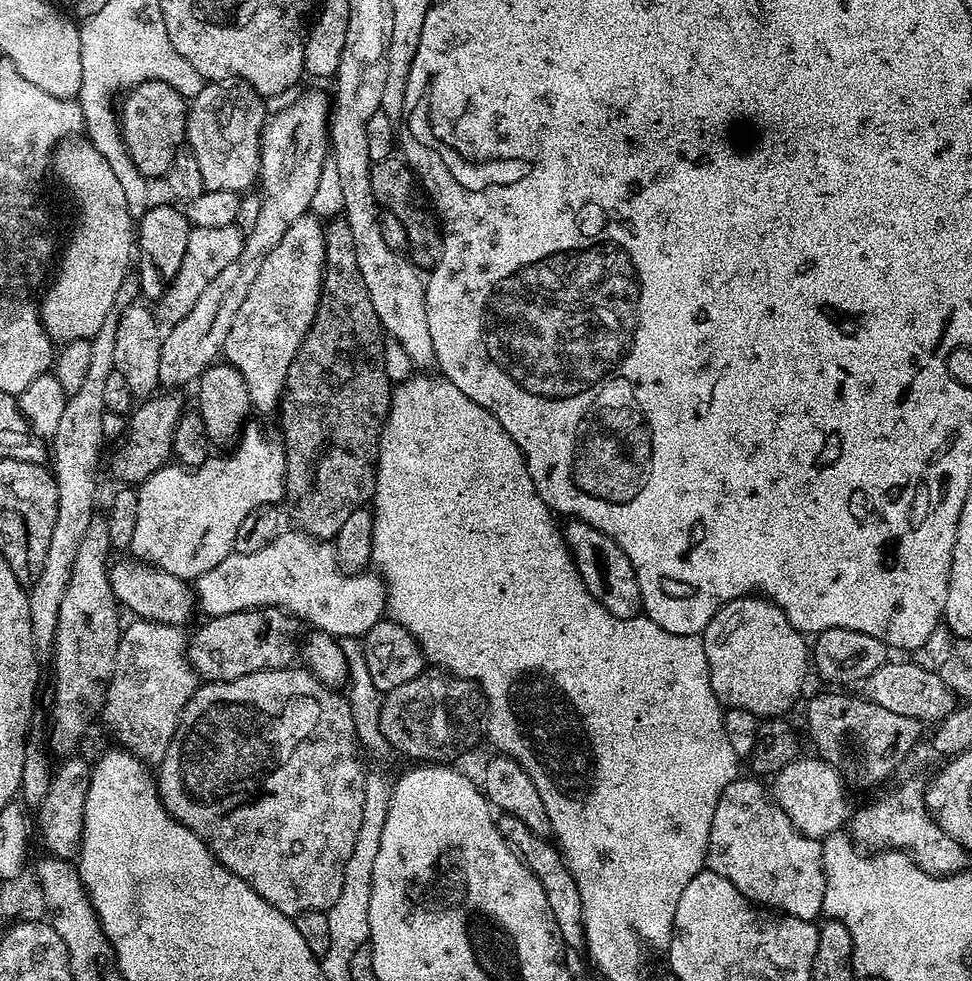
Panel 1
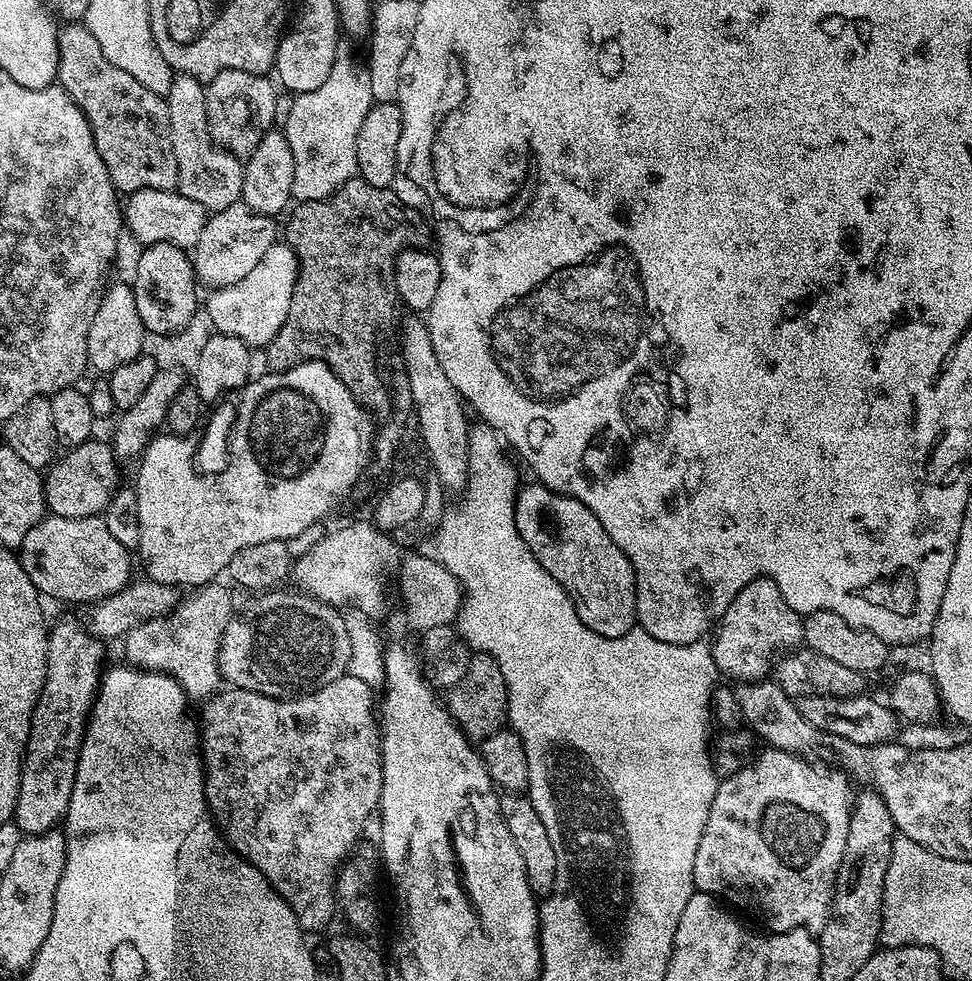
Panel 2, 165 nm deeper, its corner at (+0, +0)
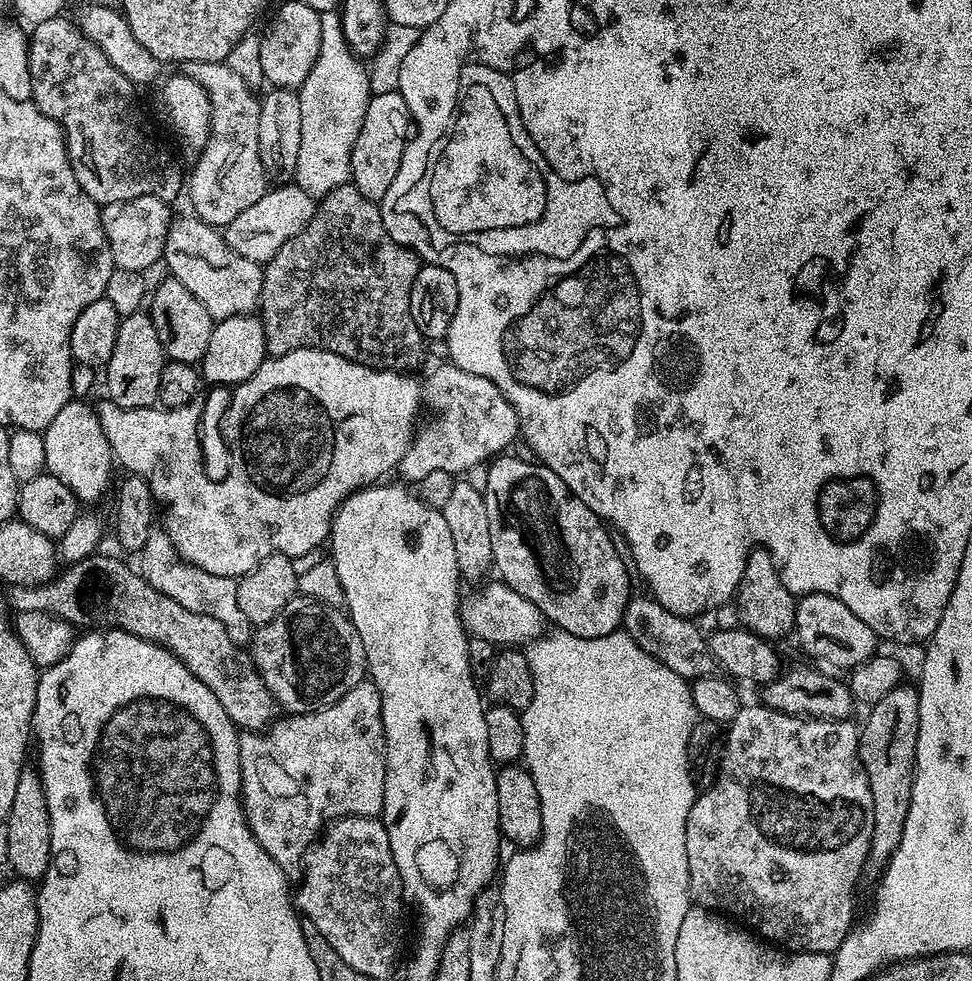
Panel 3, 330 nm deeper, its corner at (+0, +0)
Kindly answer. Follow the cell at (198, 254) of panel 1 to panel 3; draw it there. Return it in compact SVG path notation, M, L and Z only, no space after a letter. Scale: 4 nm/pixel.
M295 182L282 184L265 192L258 202L254 202L254 206L242 210L234 222L223 225L222 235L230 250L263 266L270 258L274 258L274 254L278 254L278 250L282 250L286 242L290 242L290 238L294 238L294 234L304 229L306 222L310 222L316 212L316 206L314 197L306 194L306 190L302 190Z

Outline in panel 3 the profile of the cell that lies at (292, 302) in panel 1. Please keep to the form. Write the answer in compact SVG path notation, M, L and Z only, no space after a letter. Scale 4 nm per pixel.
M188 214L185 220L173 219L162 257L168 263L171 279L182 282L212 316L213 321L231 316L247 316L257 311L264 269L250 258L242 258L225 242L219 227Z

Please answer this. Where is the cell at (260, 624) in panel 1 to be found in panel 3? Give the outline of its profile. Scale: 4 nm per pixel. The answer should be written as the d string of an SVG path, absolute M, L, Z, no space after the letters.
M299 594L270 622L259 625L250 641L250 655L262 682L288 714L328 708L342 694L366 678L368 659L351 619L341 609L331 608Z

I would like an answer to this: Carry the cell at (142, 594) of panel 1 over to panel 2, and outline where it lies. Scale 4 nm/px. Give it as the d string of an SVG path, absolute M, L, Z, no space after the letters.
M45 515L38 526L26 534L18 549L20 564L41 597L83 606L91 606L128 587L128 556L129 549L113 538L103 515L90 518Z

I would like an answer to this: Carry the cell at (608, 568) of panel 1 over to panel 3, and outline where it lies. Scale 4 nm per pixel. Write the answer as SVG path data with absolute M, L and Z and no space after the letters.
M512 454L497 455L489 463L493 464L482 483L486 518L490 518L492 562L495 571L500 571L499 579L518 590L522 598L534 602L545 621L559 631L569 632L578 638L602 638L617 631L624 623L624 611L630 599L630 568L612 541L613 533L594 514L594 510L590 510L590 506L576 497L558 474L554 474L554 470L531 459L519 460L508 455Z

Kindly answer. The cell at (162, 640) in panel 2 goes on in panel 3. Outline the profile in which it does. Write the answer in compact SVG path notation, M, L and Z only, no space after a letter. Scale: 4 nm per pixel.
M153 530L150 538L146 538L146 546L142 546L138 553L138 571L154 590L166 594L166 598L174 598L186 610L194 610L202 614L210 614L218 618L226 626L226 630L231 634L232 639L237 644L244 646L251 641L254 626L242 614L242 606L238 606L236 597L237 581L230 576L219 576L210 574L190 562L186 562L178 554L174 542L170 542L168 533L163 530Z

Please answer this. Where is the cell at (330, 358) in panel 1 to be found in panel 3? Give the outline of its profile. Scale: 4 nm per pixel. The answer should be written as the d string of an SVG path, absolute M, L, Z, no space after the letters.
M351 182L330 190L330 194L323 196L317 203L316 212L310 218L310 222L306 222L304 229L298 234L294 234L294 238L290 238L290 242L286 242L282 246L282 250L278 250L278 254L274 254L274 258L270 258L267 264L263 265L264 281L260 291L258 315L264 324L268 356L281 356L303 348L321 348L324 352L333 352L352 361L353 364L361 364L367 368L415 373L417 371L415 368L424 360L426 341L424 335L418 330L418 326L414 326L414 318L410 314L410 286L414 286L414 278L421 266L420 257L411 248L404 248L398 242L394 242L394 238L390 238L390 234L382 222L382 214L377 201L366 198Z

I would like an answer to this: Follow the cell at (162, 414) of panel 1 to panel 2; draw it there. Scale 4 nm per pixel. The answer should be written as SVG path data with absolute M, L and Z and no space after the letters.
M89 438L84 444L67 449L63 453L65 456L60 456L47 469L44 476L44 503L51 515L62 518L90 518L101 515L108 507L112 495L121 483L120 472L115 468L117 465L114 463L111 443L104 441L103 444L96 439Z

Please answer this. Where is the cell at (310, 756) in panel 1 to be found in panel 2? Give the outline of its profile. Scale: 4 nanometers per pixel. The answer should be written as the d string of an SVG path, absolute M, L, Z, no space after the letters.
M347 674L334 678L334 682L330 682L326 686L322 686L316 692L305 692L302 696L295 698L289 698L287 700L276 700L272 696L263 696L257 692L251 692L245 688L233 688L229 687L228 692L225 690L217 691L216 695L211 697L203 705L204 713L198 716L198 731L200 733L200 754L204 757L204 793L208 799L208 810L212 814L213 820L216 822L216 827L220 829L225 840L228 841L228 847L239 854L239 856L245 860L248 864L253 864L256 869L264 875L270 882L270 886L274 886L274 890L278 890L278 894L281 898L287 902L290 906L290 910L294 910L294 918L298 918L301 929L305 933L311 934L311 932L320 932L328 923L332 920L332 915L337 915L338 901L336 898L336 874L340 871L341 864L348 859L350 853L355 849L356 845L361 843L362 837L360 836L364 832L364 827L368 824L368 819L373 819L374 813L380 806L380 791L382 790L382 762L380 761L380 726L378 723L378 708L374 703L372 704L372 696L374 696L374 690L366 686L366 682L359 681L358 678L349 676Z

